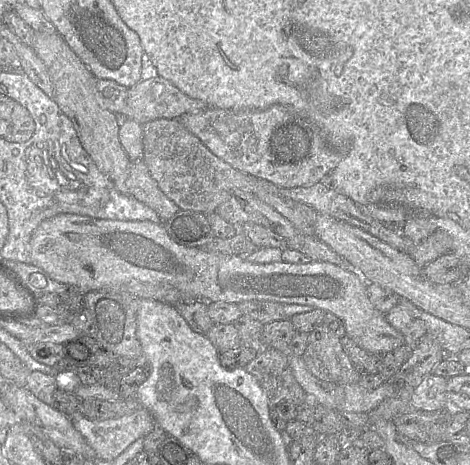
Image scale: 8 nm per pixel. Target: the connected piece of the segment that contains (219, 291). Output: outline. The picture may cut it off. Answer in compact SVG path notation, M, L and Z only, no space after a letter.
M63 213L40 223L30 239L31 264L43 269L52 279L81 289L101 290L128 282L167 284L190 299L208 303L241 303L250 300L274 301L281 304L308 305L331 312L345 324L346 336L369 353L384 355L406 343L404 336L371 304L366 281L356 272L335 264L312 260L305 264L285 261L258 264L240 255L213 253L200 247L187 247L175 242L163 222L96 219Z

